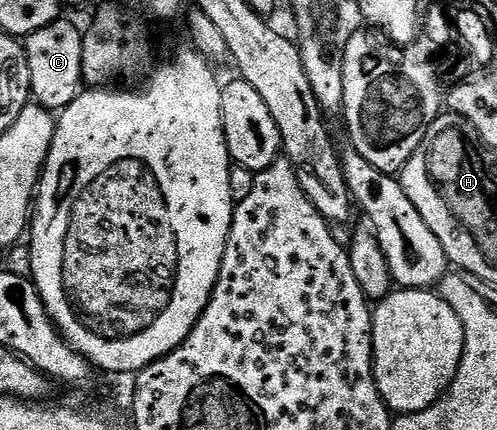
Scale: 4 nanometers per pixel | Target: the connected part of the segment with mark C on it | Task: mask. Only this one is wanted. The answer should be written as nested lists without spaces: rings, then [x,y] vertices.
[[[61,19],[34,31],[22,41],[30,63],[30,83],[35,104],[53,111],[63,111],[82,92],[84,79],[84,33],[72,21]]]

